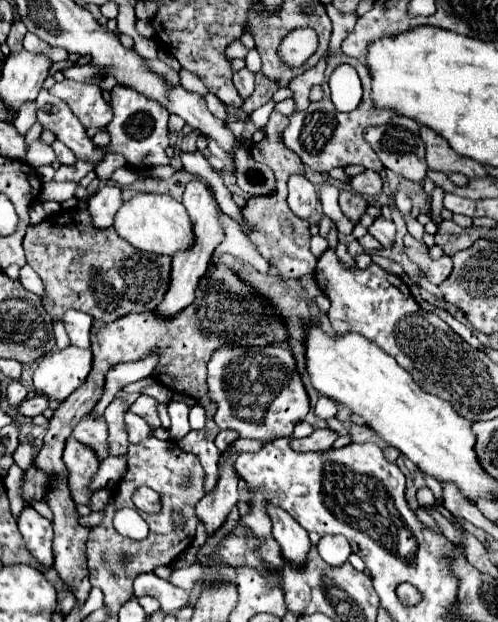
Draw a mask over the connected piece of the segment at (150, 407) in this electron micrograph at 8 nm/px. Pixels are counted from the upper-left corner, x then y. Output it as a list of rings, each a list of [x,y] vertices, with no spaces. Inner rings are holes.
[[[137,397],[137,401],[131,405],[131,411],[141,415],[151,429],[159,429],[161,427],[161,421],[159,421],[159,415],[157,415],[157,401],[151,399],[151,397]]]

